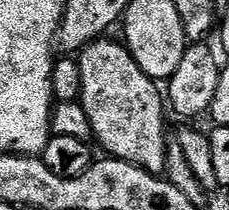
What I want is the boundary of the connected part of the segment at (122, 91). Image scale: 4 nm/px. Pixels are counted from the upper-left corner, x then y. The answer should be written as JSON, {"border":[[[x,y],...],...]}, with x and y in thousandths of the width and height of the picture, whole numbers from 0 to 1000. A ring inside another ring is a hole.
{"border":[[[450,181],[410,195],[406,210],[362,229],[336,271],[358,371],[358,448],[349,490],[384,543],[384,571],[410,624],[406,662],[428,667],[424,700],[450,705],[467,748],[537,762],[563,781],[585,781],[638,819],[707,829],[725,814],[725,533],[716,510],[716,457],[690,443],[694,405],[576,276],[563,229],[546,205],[515,210],[485,181]]]}

